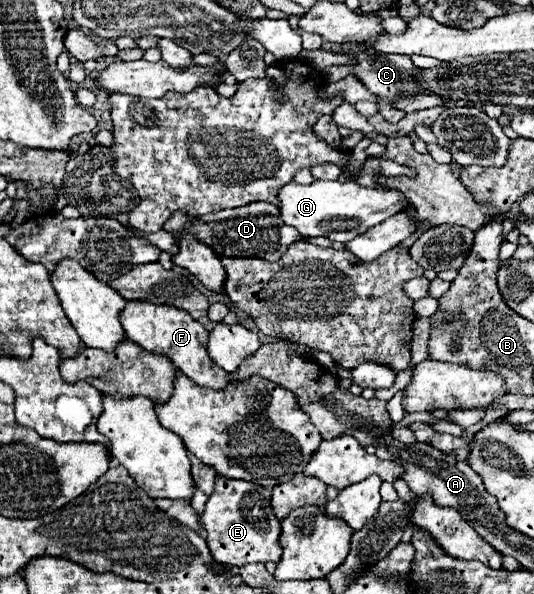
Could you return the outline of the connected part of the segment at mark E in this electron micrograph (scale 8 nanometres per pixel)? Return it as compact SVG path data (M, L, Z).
M216 478L214 492L208 496L206 508L200 514L200 522L204 530L208 532L206 542L212 552L212 558L220 564L230 564L230 566L244 566L250 562L278 562L282 556L282 546L278 544L280 538L280 520L274 516L272 506L270 506L270 490L260 488L258 484L252 484L248 480L228 480L228 478Z

